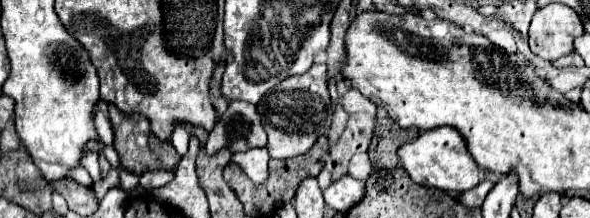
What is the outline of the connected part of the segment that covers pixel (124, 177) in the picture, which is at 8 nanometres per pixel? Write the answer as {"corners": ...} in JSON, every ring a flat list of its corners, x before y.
{"corners":[[125,169,120,171,121,188,127,193,133,189,139,181,139,176]]}

